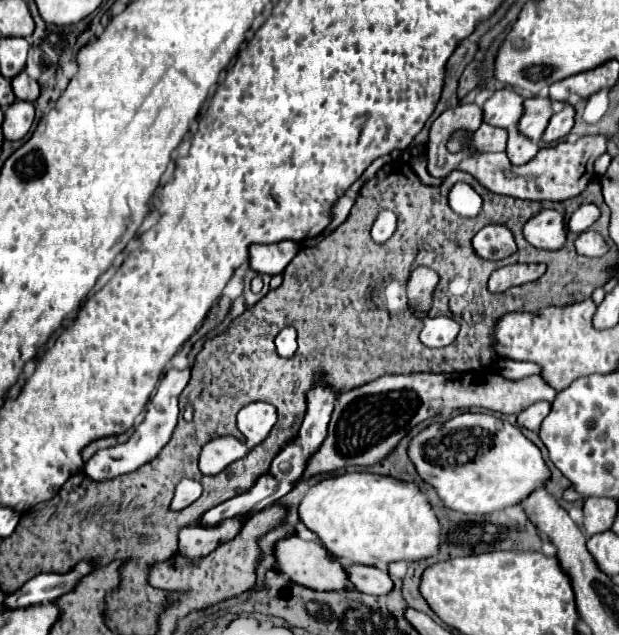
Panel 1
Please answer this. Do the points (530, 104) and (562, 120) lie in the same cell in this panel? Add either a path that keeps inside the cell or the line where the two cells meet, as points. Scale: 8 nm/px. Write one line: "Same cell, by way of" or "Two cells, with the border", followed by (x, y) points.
Two cells, with the border (541, 143), (543, 133), (545, 132), (545, 129), (547, 129), (549, 121), (551, 120), (551, 117), (553, 116), (553, 113), (556, 109)

